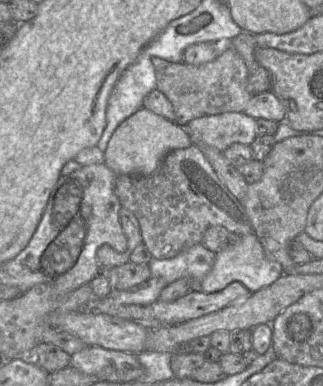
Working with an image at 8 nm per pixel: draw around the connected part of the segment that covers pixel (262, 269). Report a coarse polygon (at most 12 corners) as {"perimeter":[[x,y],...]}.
{"perimeter":[[254,232],[216,253],[201,292],[251,293],[283,274]]}

